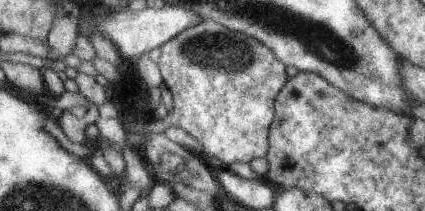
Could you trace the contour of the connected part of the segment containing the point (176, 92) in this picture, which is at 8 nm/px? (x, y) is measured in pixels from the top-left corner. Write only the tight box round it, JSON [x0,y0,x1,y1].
[143,20,288,168]

